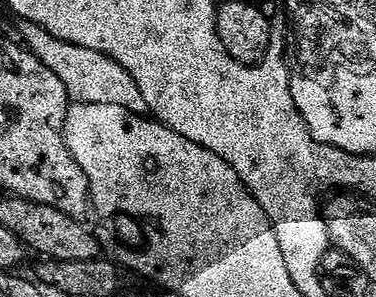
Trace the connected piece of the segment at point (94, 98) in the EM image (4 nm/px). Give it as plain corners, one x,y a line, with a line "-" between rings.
23,22
21,28
26,49
30,50
33,56
37,56
37,60
45,64
45,68
49,68
49,72
53,72
53,76
57,76
61,84
65,84
65,92
72,103
117,104
134,114
148,113
145,96
141,96
137,80
133,80
133,76
129,76
129,72
125,72
121,64
101,52
93,52
93,48
81,48
77,44
57,40
34,22

